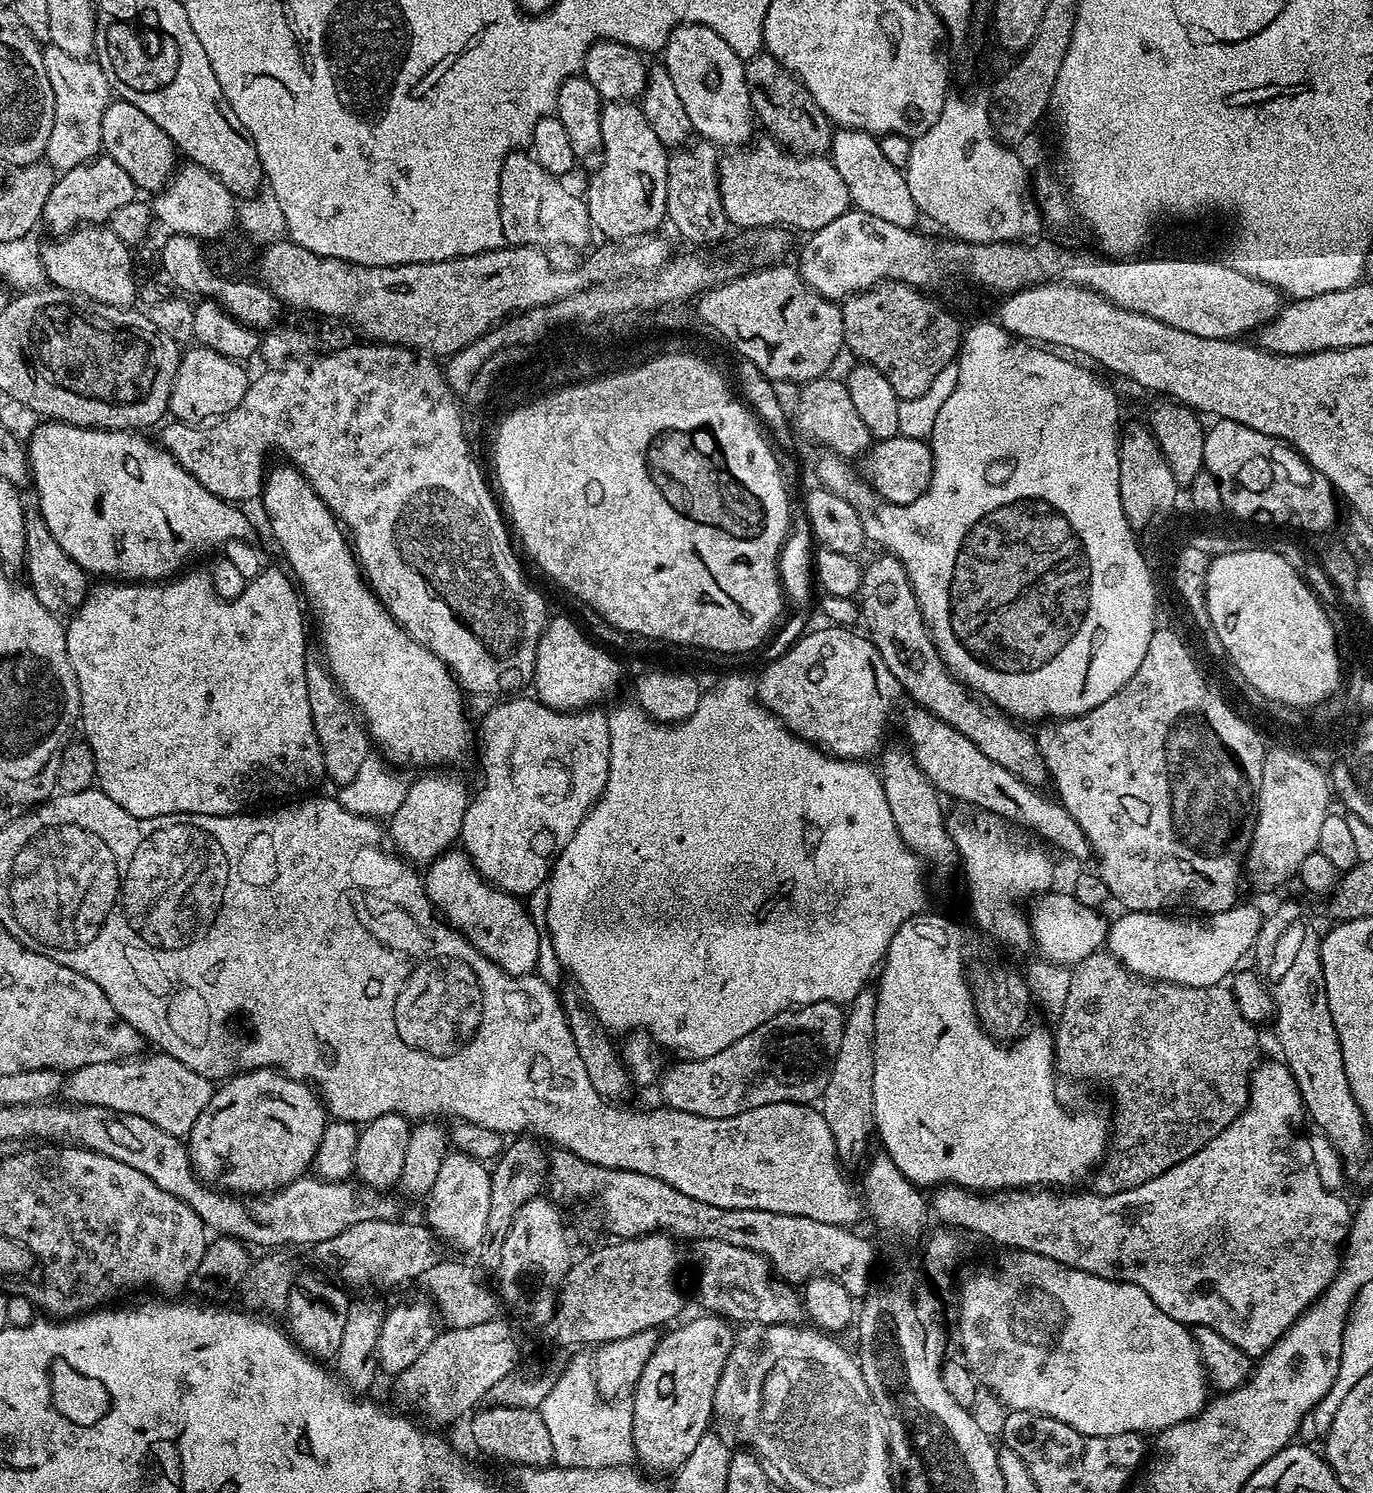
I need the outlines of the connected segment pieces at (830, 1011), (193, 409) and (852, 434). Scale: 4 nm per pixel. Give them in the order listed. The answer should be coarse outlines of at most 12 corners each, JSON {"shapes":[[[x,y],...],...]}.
{"shapes":[[[787,1008],[701,1060],[669,1063],[669,1108],[734,1118],[811,1105],[845,1015]],[[192,346],[181,355],[168,411],[200,424],[246,398],[243,363]],[[823,376],[801,387],[800,436],[839,456],[874,443],[847,383]]]}

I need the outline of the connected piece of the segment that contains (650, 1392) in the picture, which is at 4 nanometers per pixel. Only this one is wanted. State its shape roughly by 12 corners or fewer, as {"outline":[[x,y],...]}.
{"outline":[[723,1316],[657,1339],[630,1393],[634,1456],[675,1473],[714,1420]]}

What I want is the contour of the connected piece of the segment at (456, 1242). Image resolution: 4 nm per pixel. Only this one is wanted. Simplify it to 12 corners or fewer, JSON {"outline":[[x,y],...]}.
{"outline":[[449,1151],[426,1197],[441,1245],[475,1253],[490,1215],[491,1171]]}

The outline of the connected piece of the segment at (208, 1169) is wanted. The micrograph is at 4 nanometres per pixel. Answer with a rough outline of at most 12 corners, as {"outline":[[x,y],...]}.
{"outline":[[275,1068],[225,1079],[186,1143],[241,1197],[313,1167],[319,1092]]}

